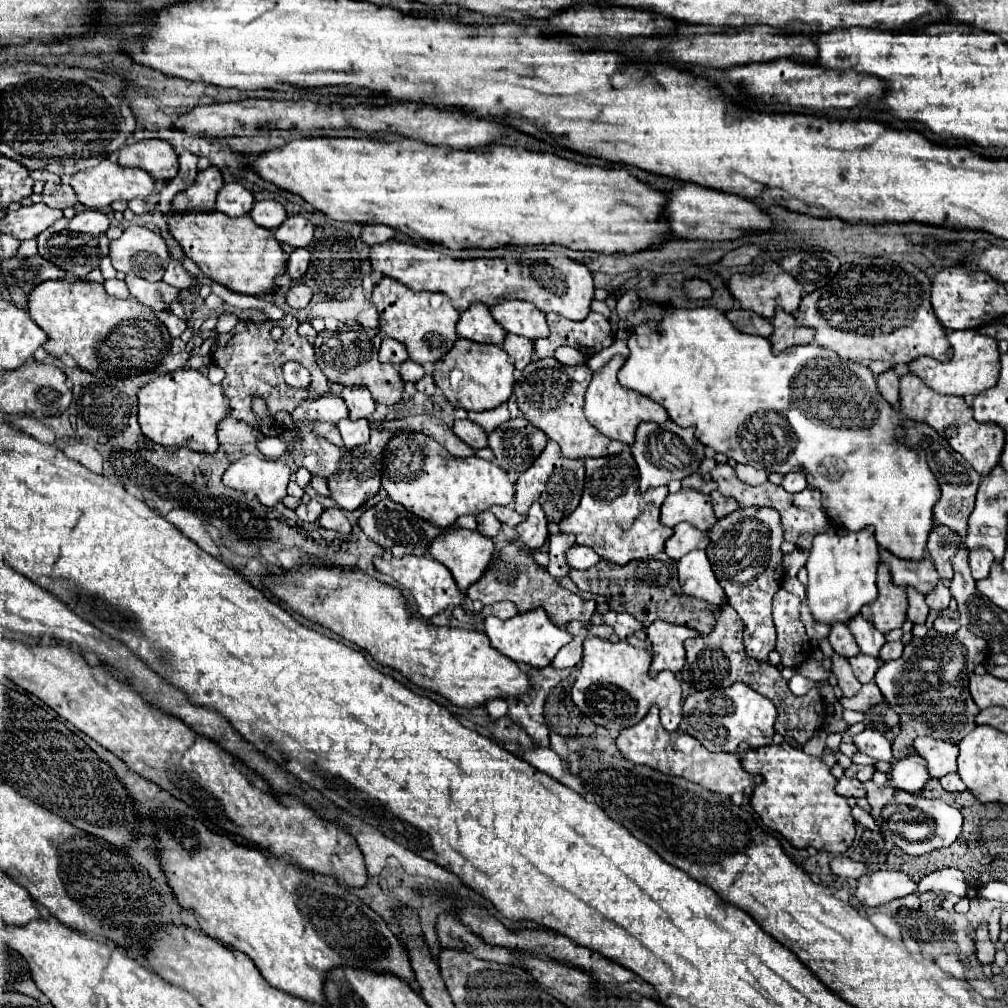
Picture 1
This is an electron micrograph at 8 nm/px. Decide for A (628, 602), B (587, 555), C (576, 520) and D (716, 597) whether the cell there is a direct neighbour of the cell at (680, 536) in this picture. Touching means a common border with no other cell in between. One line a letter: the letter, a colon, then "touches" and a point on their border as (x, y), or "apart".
A: touches (668, 556)
B: apart
C: touches (668, 539)
D: touches (691, 551)

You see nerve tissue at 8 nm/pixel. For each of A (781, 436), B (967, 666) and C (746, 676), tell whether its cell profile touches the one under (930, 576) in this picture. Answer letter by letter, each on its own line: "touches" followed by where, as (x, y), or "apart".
A: touches (901, 557)
B: apart
C: apart

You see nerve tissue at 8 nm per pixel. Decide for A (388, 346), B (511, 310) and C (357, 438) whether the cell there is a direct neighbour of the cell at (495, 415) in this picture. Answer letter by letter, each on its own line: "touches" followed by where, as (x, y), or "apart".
A: apart
B: apart
C: apart

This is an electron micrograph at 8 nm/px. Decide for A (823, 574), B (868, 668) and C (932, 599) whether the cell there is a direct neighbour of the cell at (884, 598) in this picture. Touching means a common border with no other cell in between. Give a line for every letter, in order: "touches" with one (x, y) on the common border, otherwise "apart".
A: touches (877, 589)
B: apart
C: apart

